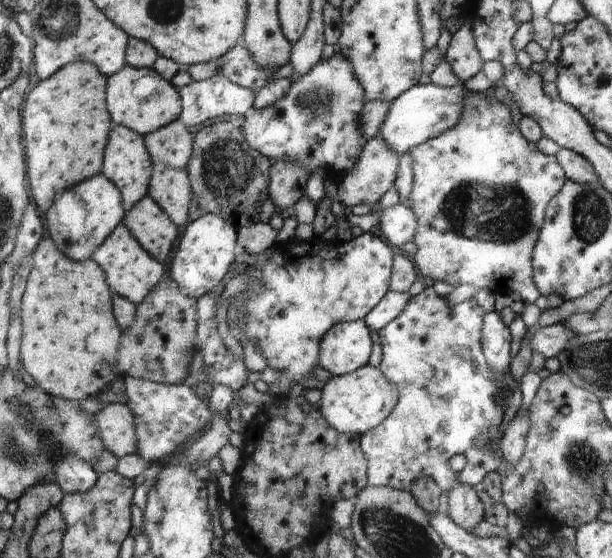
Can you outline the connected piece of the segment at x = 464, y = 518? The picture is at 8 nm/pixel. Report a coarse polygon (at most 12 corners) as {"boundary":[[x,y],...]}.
{"boundary":[[471,485],[449,491],[446,513],[471,531],[485,518],[485,505]]}

